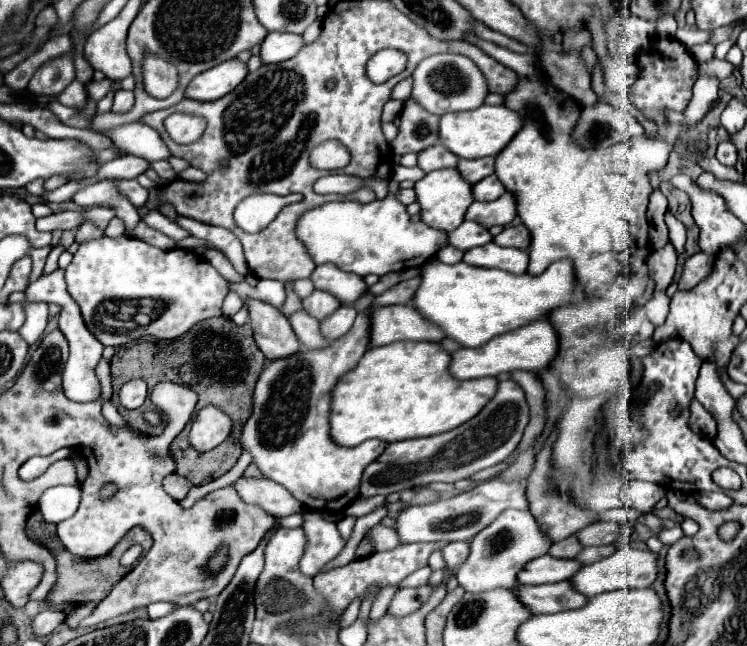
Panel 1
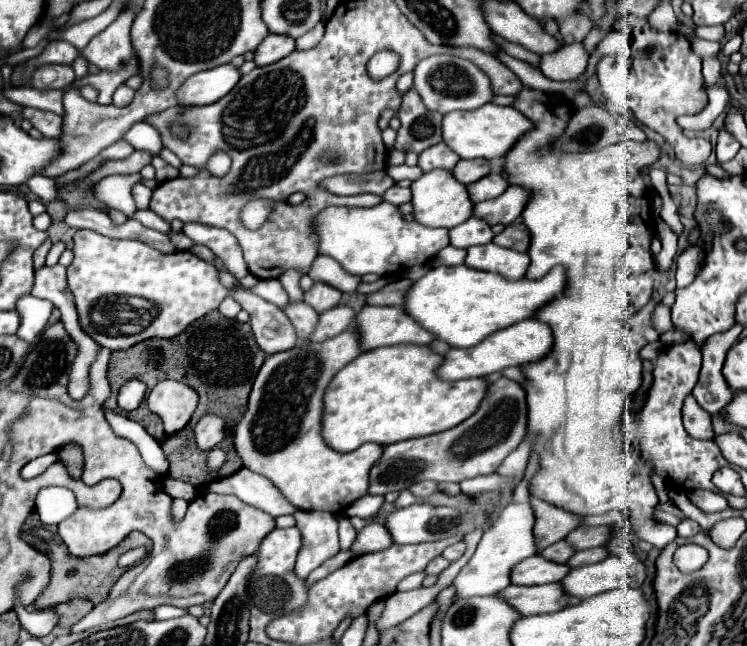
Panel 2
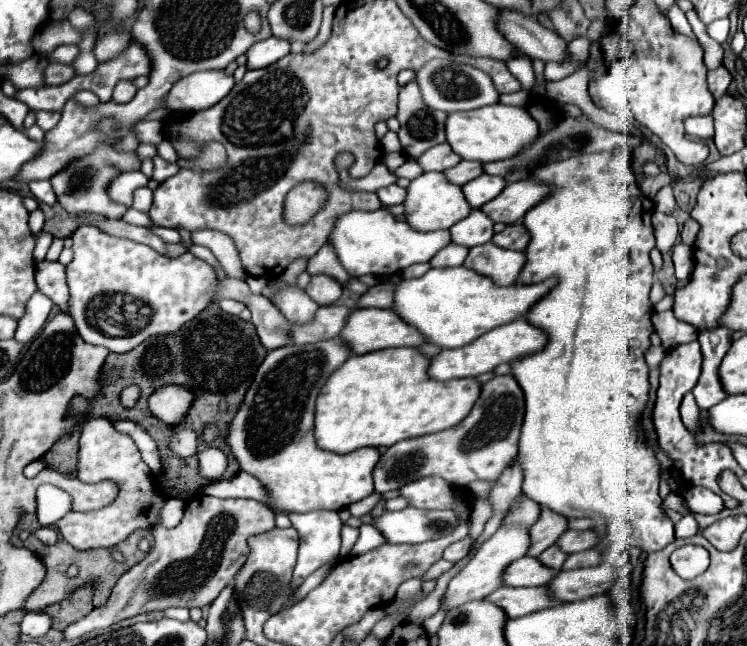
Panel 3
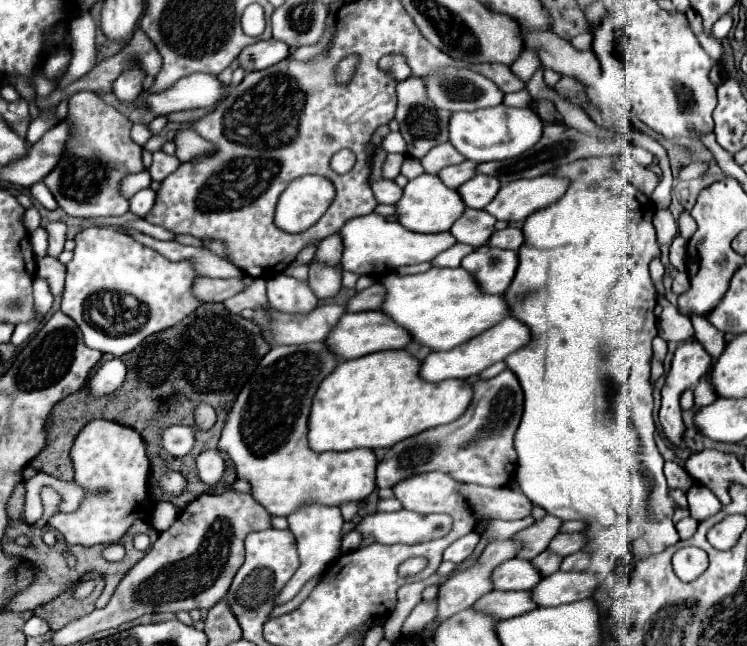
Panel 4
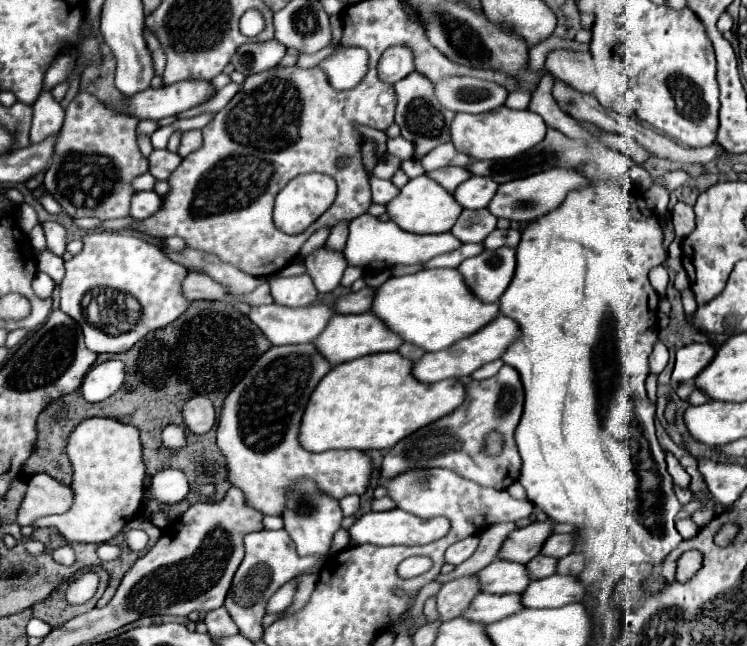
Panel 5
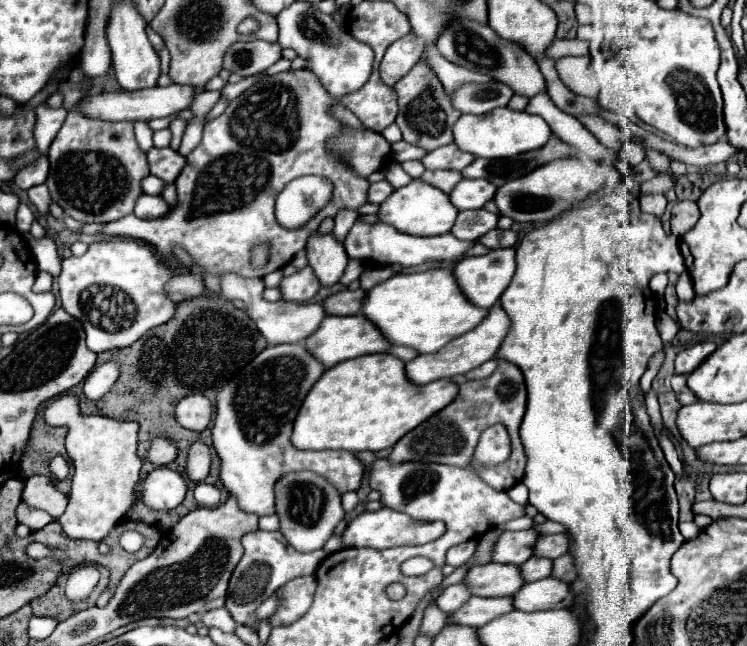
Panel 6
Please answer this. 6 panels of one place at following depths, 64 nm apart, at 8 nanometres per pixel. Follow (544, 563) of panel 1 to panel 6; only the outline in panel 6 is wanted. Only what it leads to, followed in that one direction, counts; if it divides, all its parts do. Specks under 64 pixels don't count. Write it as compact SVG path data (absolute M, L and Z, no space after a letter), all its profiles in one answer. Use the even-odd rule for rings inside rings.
M490 562L470 568L464 584L468 584L468 590L474 596L500 598L500 596L514 596L524 582L516 566Z

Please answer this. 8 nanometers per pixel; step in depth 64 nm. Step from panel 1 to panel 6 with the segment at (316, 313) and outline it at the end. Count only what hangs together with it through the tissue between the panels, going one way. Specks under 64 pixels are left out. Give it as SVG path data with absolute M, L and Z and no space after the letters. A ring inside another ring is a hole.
M318 230L312 232L308 238L308 264L312 264L318 280L322 286L332 286L340 280L344 272L344 252L342 242L336 240L336 236L330 234L320 234Z

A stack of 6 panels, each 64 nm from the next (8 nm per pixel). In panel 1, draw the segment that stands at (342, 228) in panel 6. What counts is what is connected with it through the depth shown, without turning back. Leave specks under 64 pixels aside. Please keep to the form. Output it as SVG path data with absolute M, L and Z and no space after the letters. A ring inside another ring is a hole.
M318 264L310 278L316 288L334 294L342 304L354 302L366 292L366 284L360 276L344 272L334 264Z

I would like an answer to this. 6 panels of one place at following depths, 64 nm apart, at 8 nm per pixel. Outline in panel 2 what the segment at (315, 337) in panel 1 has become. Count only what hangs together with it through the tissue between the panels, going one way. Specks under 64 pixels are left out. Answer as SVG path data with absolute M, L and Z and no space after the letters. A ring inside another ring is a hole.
M304 300L288 302L282 310L290 318L290 322L294 324L298 338L308 338L318 322L318 312L310 304L306 304Z

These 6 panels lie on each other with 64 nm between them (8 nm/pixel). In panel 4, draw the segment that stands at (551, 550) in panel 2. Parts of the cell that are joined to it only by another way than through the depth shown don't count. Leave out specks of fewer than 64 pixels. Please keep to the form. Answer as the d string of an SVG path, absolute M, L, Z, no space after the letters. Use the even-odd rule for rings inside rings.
M542 552L540 556L536 556L532 560L532 566L536 566L536 570L542 574L542 576L550 576L554 572L558 572L560 568L560 562L562 562L562 556L558 554L552 554L552 552Z

